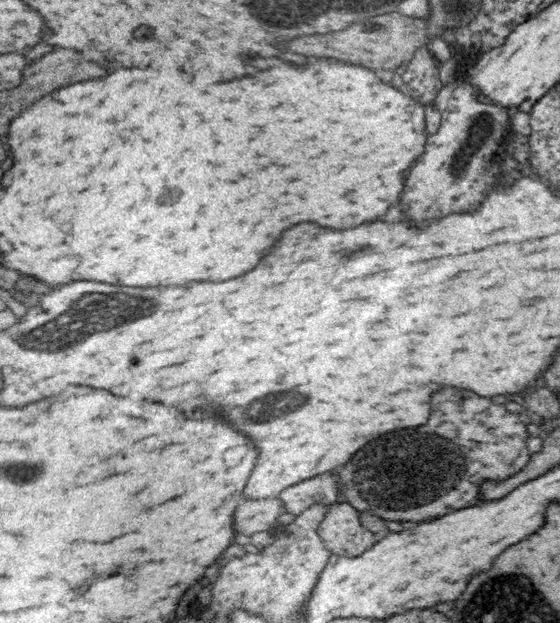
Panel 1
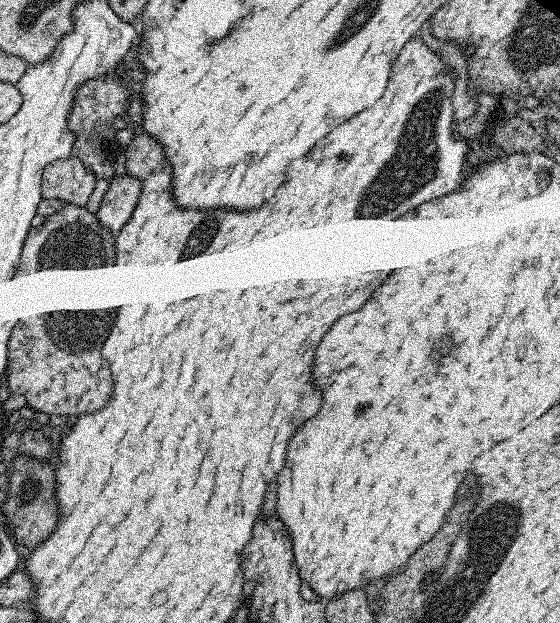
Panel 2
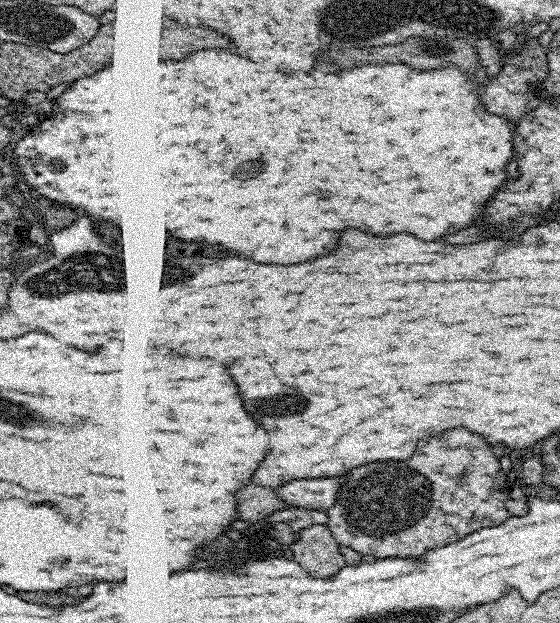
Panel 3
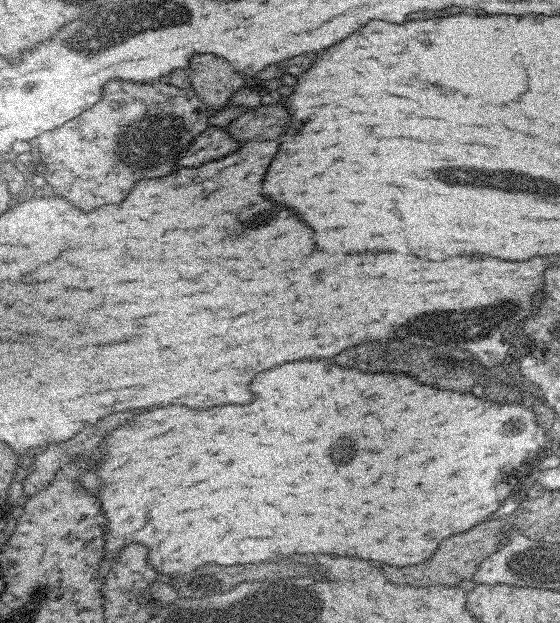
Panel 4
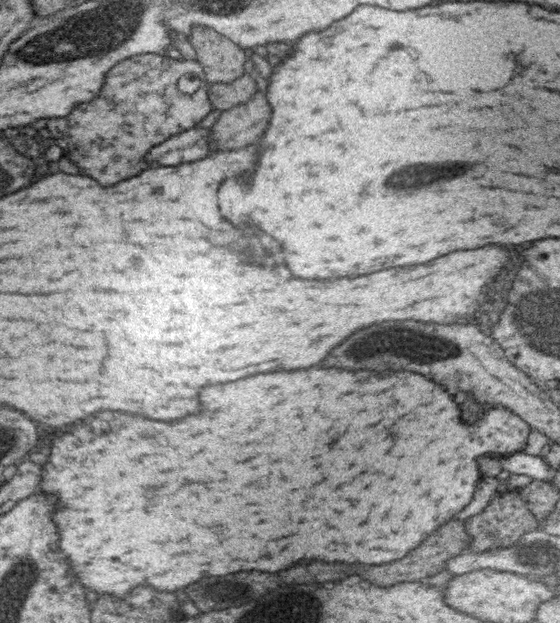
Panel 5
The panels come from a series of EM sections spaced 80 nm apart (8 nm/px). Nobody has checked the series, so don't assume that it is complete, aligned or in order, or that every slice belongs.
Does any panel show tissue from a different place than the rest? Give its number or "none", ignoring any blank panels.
none

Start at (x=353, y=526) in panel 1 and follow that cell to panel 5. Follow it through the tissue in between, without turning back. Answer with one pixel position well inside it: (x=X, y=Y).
(x=223, y=61)

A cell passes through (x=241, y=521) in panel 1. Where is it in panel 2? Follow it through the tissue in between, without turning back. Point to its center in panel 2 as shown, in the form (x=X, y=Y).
(x=145, y=154)

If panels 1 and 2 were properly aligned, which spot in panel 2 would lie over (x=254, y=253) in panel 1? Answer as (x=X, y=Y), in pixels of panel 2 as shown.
(x=337, y=350)

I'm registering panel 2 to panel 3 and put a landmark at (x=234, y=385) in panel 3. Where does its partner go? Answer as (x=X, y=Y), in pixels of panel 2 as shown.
(x=236, y=221)

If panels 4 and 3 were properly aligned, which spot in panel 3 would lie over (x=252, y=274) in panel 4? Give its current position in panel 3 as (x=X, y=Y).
(x=310, y=353)

